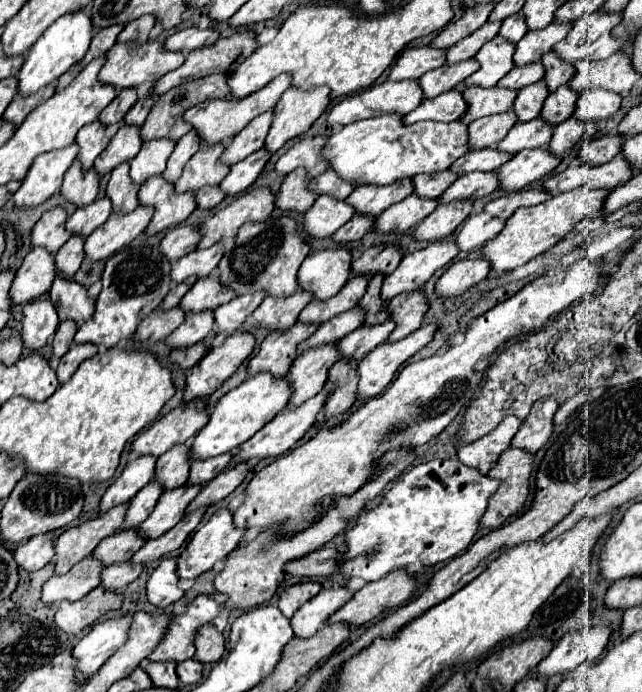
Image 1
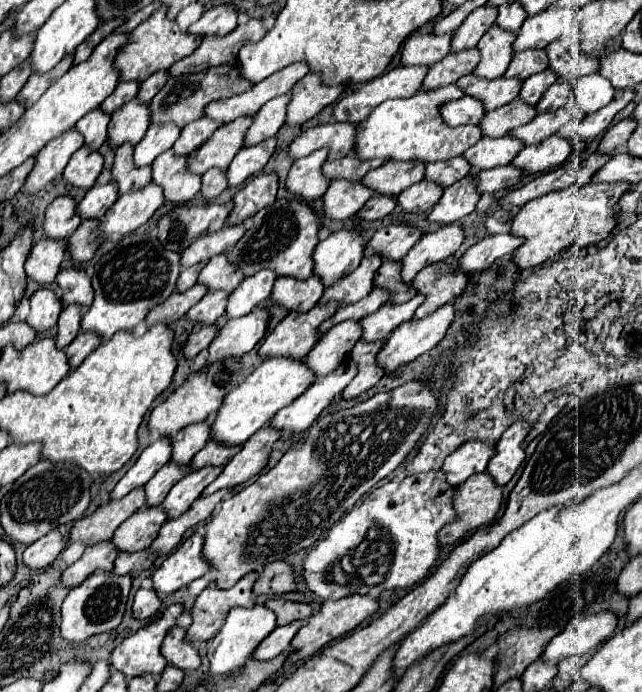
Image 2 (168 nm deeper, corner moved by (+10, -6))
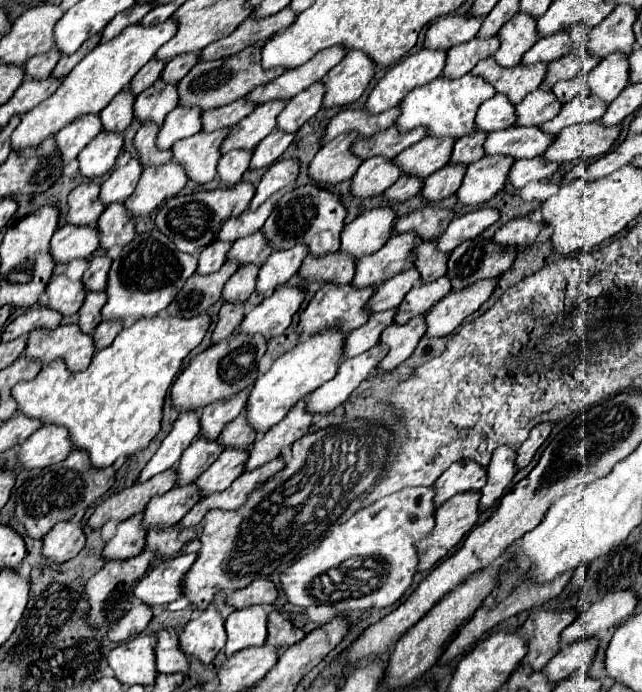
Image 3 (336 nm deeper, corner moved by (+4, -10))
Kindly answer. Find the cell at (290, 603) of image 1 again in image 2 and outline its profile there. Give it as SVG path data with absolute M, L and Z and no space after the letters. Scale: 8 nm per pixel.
M271 598L265 602L267 608L271 608L277 614L277 624L285 626L293 620L307 620L311 616L311 606L305 602L291 602L281 598Z

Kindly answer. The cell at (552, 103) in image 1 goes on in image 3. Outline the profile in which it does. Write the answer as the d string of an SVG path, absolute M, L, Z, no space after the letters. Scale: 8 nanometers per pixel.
M575 76L575 78L571 78L571 80L561 80L561 82L557 82L557 84L553 86L553 94L555 94L563 104L569 102L569 100L573 100L575 94L577 94L575 82L587 84L587 78L585 78L585 76Z

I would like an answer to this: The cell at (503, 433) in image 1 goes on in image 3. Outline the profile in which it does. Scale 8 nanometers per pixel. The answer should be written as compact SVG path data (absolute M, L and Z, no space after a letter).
M461 460L451 464L433 484L435 488L435 508L459 492L477 492L485 486L487 472L483 466L471 460Z

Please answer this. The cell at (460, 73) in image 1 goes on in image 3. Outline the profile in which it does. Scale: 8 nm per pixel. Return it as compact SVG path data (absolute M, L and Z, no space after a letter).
M499 36L493 38L473 38L467 44L457 44L447 52L447 64L443 70L443 76L459 78L475 68L483 56L493 56L499 48Z

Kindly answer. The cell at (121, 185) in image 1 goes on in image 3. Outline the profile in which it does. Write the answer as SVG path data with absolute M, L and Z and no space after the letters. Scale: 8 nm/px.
M143 122L139 132L135 134L135 148L139 154L139 160L143 162L143 166L157 166L157 164L165 164L169 162L171 150L159 150L155 148L155 138L159 134L159 126L153 122Z

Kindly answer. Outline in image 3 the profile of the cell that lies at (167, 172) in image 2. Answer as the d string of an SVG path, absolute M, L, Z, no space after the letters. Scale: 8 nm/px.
M219 128L215 132L197 132L191 138L177 140L173 144L173 160L187 168L189 180L205 184L215 178L217 162L221 158L221 142L231 128Z

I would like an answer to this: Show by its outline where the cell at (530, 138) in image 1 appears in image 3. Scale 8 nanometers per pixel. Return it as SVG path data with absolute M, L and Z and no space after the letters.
M579 94L561 108L559 116L547 120L541 128L547 134L559 134L567 126L599 120L603 116L603 112L607 112L607 106L603 104L603 100L599 100L597 96L591 96L591 94Z

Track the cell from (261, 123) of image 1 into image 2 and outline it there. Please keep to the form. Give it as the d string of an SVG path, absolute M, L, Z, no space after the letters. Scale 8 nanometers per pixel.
M277 96L273 100L269 100L253 118L253 124L249 126L245 138L243 138L243 146L255 146L271 136L275 136L279 132L279 128L283 126L285 120L285 106L289 102L289 96Z

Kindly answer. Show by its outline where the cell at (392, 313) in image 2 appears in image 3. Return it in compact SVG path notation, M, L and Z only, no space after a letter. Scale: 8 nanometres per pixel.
M443 276L435 282L415 284L415 288L411 288L411 292L401 302L399 312L395 316L395 324L407 324L413 316L429 312L431 306L435 306L449 292L451 292L451 282L447 276Z

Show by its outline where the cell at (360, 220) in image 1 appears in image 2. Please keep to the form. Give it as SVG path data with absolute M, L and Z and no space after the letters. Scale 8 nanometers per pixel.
M373 196L373 198L367 200L367 204L355 216L361 218L361 220L369 220L369 222L381 220L381 218L385 218L395 208L395 204L397 204L395 198L389 198L389 196Z

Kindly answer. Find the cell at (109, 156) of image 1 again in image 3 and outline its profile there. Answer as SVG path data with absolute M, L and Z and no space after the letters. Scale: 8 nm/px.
M157 80L153 86L143 90L135 100L135 116L145 122L153 120L155 124L163 124L165 116L179 104L177 84L167 84Z

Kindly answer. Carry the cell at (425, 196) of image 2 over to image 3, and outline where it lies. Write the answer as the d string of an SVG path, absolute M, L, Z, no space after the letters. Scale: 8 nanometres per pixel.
M447 164L441 170L433 172L431 176L425 178L423 190L421 194L429 200L429 202L439 202L451 194L455 194L459 190L459 184L463 182L467 166L465 164Z

